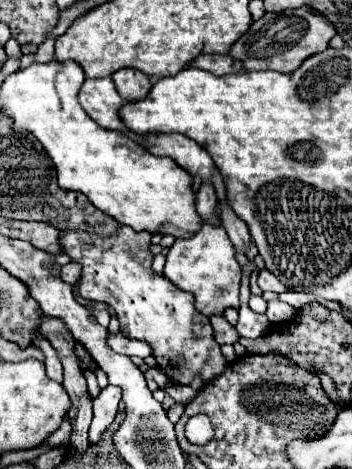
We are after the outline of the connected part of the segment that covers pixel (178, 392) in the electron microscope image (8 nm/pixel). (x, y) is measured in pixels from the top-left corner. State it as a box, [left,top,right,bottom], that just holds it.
[161,384,197,405]

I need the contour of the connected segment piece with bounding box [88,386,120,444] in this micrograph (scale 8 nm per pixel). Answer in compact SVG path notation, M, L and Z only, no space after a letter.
M106 386L96 398L94 398L94 418L88 430L90 444L96 444L100 436L106 432L106 428L114 422L116 412L120 404L120 388Z

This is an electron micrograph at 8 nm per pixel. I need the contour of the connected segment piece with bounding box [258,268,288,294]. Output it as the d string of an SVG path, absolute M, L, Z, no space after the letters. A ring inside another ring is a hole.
M268 268L260 270L260 276L258 276L258 286L260 286L262 290L270 290L270 292L278 292L278 294L288 290L286 286L282 286L282 282L280 282L280 280L276 280L276 276L274 276Z

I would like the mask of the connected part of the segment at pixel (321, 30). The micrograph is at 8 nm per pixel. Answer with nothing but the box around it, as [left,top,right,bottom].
[228,8,336,74]

